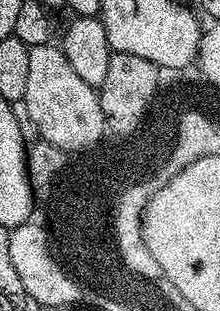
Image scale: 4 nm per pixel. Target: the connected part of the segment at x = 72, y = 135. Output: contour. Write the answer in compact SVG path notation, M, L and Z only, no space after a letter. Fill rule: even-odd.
M54 43L37 45L29 54L29 79L25 85L22 107L27 107L27 116L31 124L40 132L39 136L56 149L68 154L79 154L91 150L105 133L105 121L99 93L89 86L69 66L69 58L65 58L62 47Z

